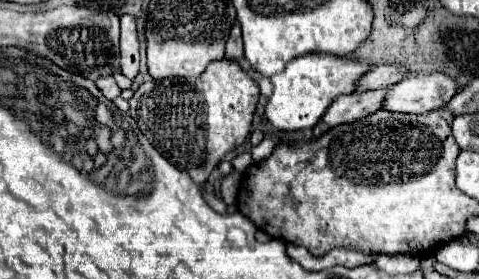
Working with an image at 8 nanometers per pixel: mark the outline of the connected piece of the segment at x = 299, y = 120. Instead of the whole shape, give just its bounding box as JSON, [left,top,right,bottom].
[266,53,372,131]

